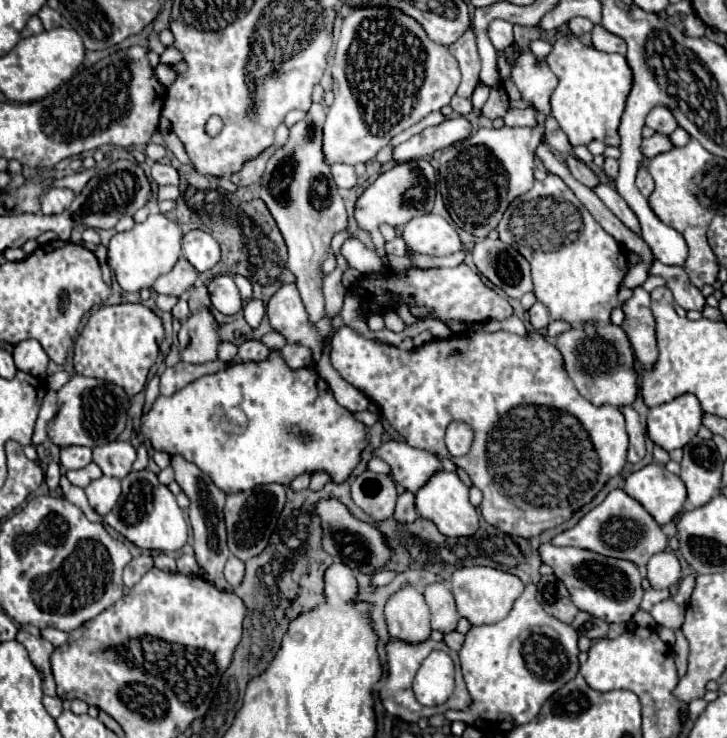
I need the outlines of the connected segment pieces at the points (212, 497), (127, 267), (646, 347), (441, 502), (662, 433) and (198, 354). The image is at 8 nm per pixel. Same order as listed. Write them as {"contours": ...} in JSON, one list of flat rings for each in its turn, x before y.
{"contours":[[[172,455,172,469,176,471,176,481,182,487,182,491,190,497,190,523,194,529,194,553,198,565,208,573,208,581,212,581,220,591,228,591,228,583,224,581,224,565,228,561,228,545,226,545,226,529,224,529,224,517,222,507,226,495,210,481,208,475,204,475,194,463,186,461,180,455]],[[162,213,150,215,144,223,136,223,130,231,116,233,108,245,108,267,114,271,118,285,124,291,140,291,152,287,154,281,168,273,182,251,182,229,176,221,166,219]],[[636,287,634,295,622,305,622,309,626,313,622,329,632,341,636,361,642,369,652,371,658,361,658,347,654,335,654,317,650,311,650,293,646,293,642,287]],[[438,469,424,487,420,487,416,493,416,511,420,517,434,521,440,533,446,537,462,537,462,535,474,535,478,529,478,513,468,501,468,487,460,481,456,473,448,473,444,469]],[[680,395,648,411,648,437,662,449,684,447,702,425,702,407,694,395]],[[200,309,182,323,178,333,182,339,182,361,202,365,218,359,218,331,216,321,208,309]]]}

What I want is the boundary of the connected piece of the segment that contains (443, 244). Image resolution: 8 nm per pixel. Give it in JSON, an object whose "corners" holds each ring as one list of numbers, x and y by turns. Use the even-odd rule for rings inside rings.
{"corners":[[434,213,414,217,402,229,402,237,410,251,428,255,452,255,462,249,456,229,444,217]]}

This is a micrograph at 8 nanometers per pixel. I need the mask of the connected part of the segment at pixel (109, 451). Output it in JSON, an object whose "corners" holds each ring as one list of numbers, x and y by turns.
{"corners":[[112,441,108,445,100,445,94,447,94,463,104,471,104,475,108,477,116,477,122,479,132,471,132,463,136,461,136,449,128,443,128,441]]}

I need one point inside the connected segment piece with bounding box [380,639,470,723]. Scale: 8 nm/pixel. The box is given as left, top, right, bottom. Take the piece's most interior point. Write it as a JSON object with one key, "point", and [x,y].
{"point":[404,658]}

